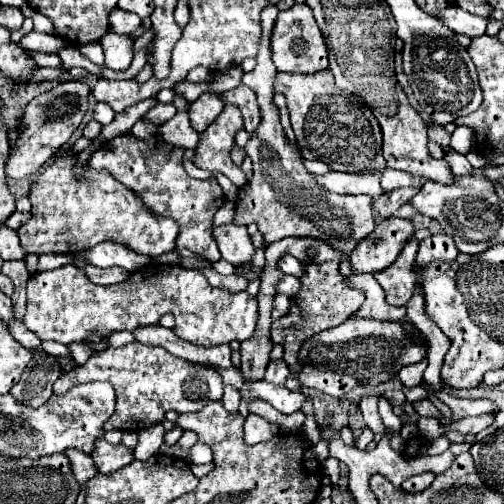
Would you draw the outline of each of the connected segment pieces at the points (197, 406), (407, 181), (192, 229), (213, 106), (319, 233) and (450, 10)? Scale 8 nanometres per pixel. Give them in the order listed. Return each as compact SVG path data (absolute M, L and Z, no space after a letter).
M132 341L124 347L106 347L104 351L92 353L92 357L72 371L70 375L62 375L54 383L54 395L68 393L74 385L88 381L110 381L116 391L116 411L104 423L104 431L142 431L142 427L150 427L154 423L164 421L164 413L174 409L178 413L200 411L206 403L222 397L222 377L214 371L214 367L186 363L184 359L172 357L162 347L140 345Z
M386 169L384 173L382 173L382 187L384 187L384 191L388 193L388 191L392 191L392 189L396 189L396 187L404 187L404 185L418 185L418 187L422 187L424 185L424 177L420 177L420 175L410 175L410 173L406 173L406 171L392 171L390 173L390 169Z
M128 133L104 143L90 157L90 165L96 169L108 169L114 179L132 189L152 213L174 219L180 225L176 239L178 249L190 249L192 253L204 255L210 263L214 263L220 259L220 251L212 235L212 217L222 207L224 193L216 179L192 179L182 167L182 153L182 147L168 145L158 135L150 137L148 141L140 141Z
M204 93L200 95L196 101L190 103L190 123L194 131L202 131L206 129L222 111L224 103L220 101L220 97L216 93Z
M268 5L266 9L262 9L260 19L262 19L264 35L256 59L258 63L254 71L244 73L242 77L242 83L248 85L258 97L262 123L258 125L256 133L250 137L248 145L244 147L246 155L254 163L254 177L238 191L234 223L236 225L256 223L266 243L274 243L284 237L316 237L344 251L344 261L348 261L354 243L358 243L358 239L364 239L374 229L376 217L370 207L368 195L340 195L320 187L314 175L306 171L298 145L290 143L282 131L280 117L272 103L276 67L274 63L270 63L270 31L274 27L276 15L278 15L276 5Z
M456 5L438 11L436 13L436 19L440 19L452 31L456 31L460 35L468 35L468 37L484 35L486 33L486 23L488 23L488 19L478 17L478 15L472 15L472 13L460 9Z

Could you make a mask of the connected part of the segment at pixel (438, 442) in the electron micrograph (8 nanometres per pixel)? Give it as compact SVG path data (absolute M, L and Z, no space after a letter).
M442 435L442 437L438 437L438 439L434 439L434 441L428 443L426 453L442 453L442 451L446 451L450 445L452 445L452 441Z

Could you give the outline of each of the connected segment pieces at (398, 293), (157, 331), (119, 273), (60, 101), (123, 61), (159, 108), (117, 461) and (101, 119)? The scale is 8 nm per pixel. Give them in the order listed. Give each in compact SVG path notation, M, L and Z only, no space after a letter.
M412 237L402 247L398 259L390 267L386 267L384 271L378 271L374 275L378 279L378 283L382 285L382 289L386 291L388 305L404 307L410 301L414 287L416 287L416 279L414 279L414 271L412 271L416 251L418 251L418 241Z
M150 325L150 327L138 327L134 329L134 339L178 339L172 329L166 329L162 325Z
M91 265L86 266L85 272L94 283L101 285L122 283L129 275L129 272L120 267L101 269Z
M72 79L72 81L62 81L54 89L34 97L26 105L22 117L26 129L20 133L20 139L10 153L10 159L6 163L6 175L12 179L36 175L38 167L42 167L72 137L72 133L82 123L82 117L88 109L88 95L90 95L90 85L82 79Z
M108 31L100 41L104 55L106 55L106 67L108 69L128 69L132 61L132 39L128 35L118 35L114 31Z
M158 103L154 105L146 115L144 115L144 121L148 123L154 123L154 125L164 125L168 119L172 119L176 115L176 107L174 105L164 105L164 103Z
M102 437L94 441L94 449L90 457L94 459L94 465L100 475L108 475L134 461L134 453L130 449L126 449L124 445L110 445Z
M99 102L94 107L94 119L102 125L110 125L114 121L114 109L104 102Z

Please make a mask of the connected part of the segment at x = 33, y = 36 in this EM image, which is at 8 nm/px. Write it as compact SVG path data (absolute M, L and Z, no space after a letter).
M38 31L28 33L20 43L28 51L42 51L42 53L58 53L58 49L62 49L66 45L64 39L58 39L48 33L38 33Z

